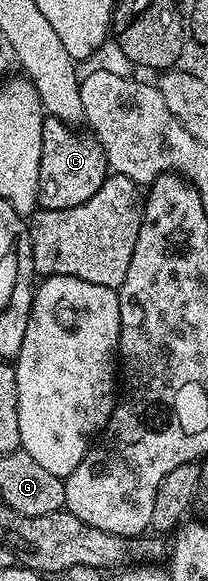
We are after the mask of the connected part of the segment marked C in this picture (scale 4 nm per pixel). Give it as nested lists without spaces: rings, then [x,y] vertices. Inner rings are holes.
[[[44,116],[41,131],[41,171],[37,175],[38,208],[68,209],[85,203],[109,176],[107,156],[94,136],[78,137],[72,126],[56,117]]]

